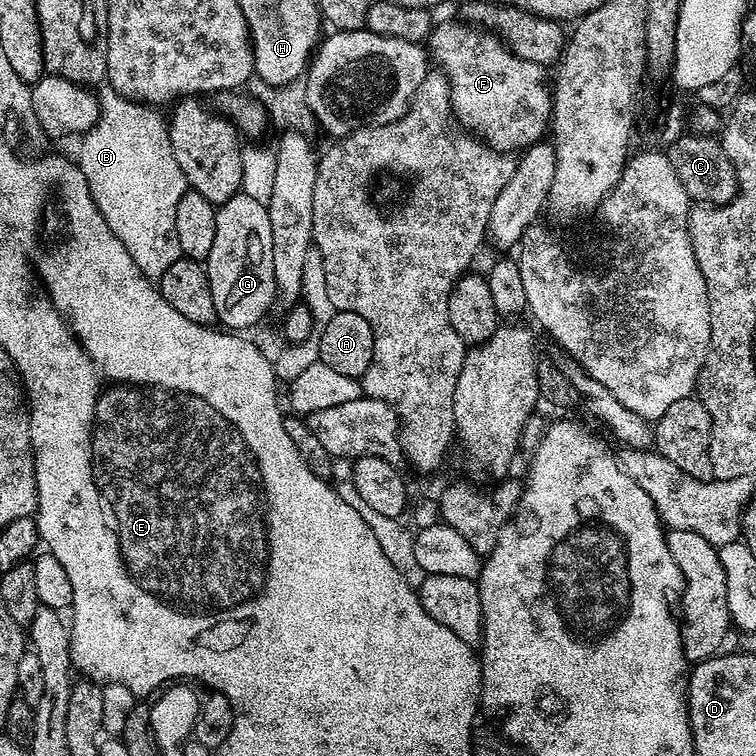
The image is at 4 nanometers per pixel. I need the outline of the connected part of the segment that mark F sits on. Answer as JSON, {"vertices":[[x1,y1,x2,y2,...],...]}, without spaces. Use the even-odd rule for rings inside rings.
{"vertices":[[456,18,445,24,437,23,426,41,426,48,431,59,440,63,437,64,439,71,443,72,450,86,452,111,467,131,483,140,488,147,509,154,519,153,545,139,552,123,554,92,549,85,548,88,544,85,545,69,541,65,515,56,499,36]]}

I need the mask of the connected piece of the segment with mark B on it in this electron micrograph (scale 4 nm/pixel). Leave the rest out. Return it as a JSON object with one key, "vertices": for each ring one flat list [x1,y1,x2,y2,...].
{"vertices":[[109,83,102,84,96,92,99,102,99,121,83,135,78,163,86,178,90,194,110,226,110,230,134,259,135,265,151,280,159,280,167,267,181,259,181,246,175,229,175,211,182,194,188,190,187,180,174,158,170,146,167,123,153,107,139,101,128,100,118,94]]}

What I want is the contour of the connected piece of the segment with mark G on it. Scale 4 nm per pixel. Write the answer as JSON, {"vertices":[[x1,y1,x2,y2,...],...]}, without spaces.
{"vertices":[[238,194,230,198,226,203,219,205,216,210,216,225,214,226,214,246,210,246,210,254,206,261,208,277,210,278,210,294,214,294,214,310,216,311,217,321,228,330,244,330,240,328,252,328,271,308,274,308,276,299,276,279,274,278,274,238,270,238,270,218,268,217,267,207,259,204,253,198,243,194]]}

